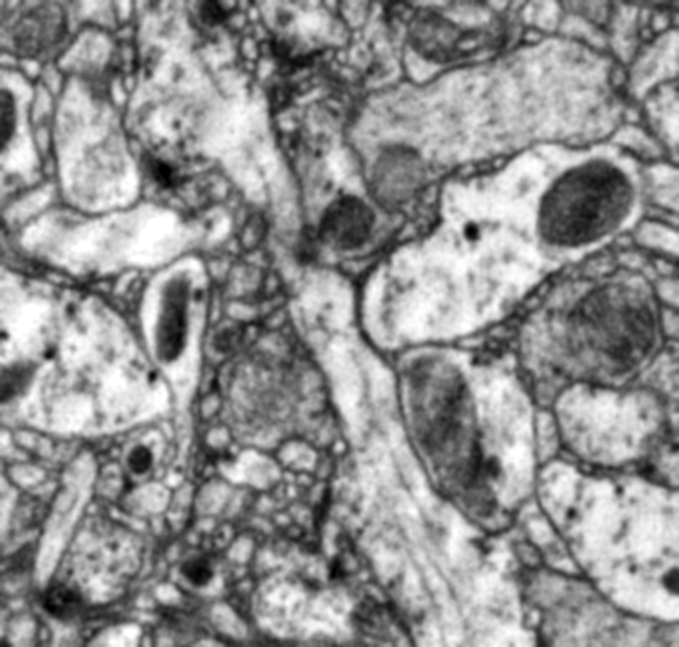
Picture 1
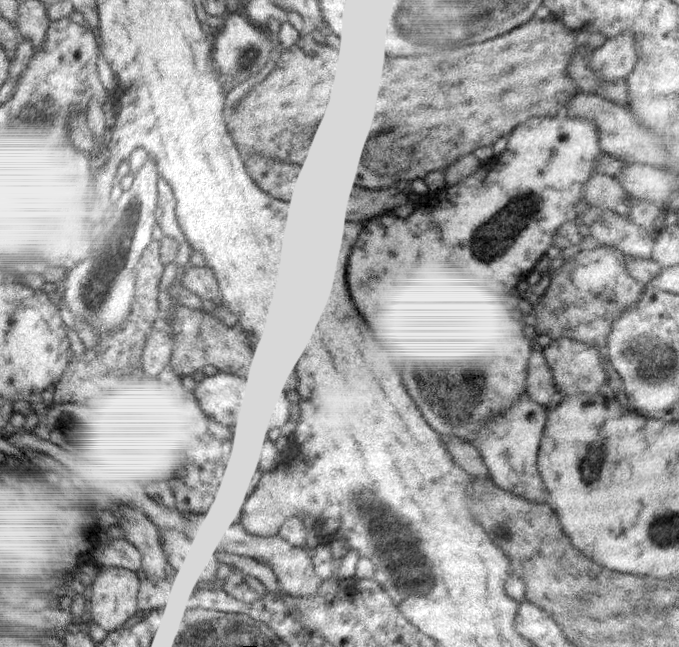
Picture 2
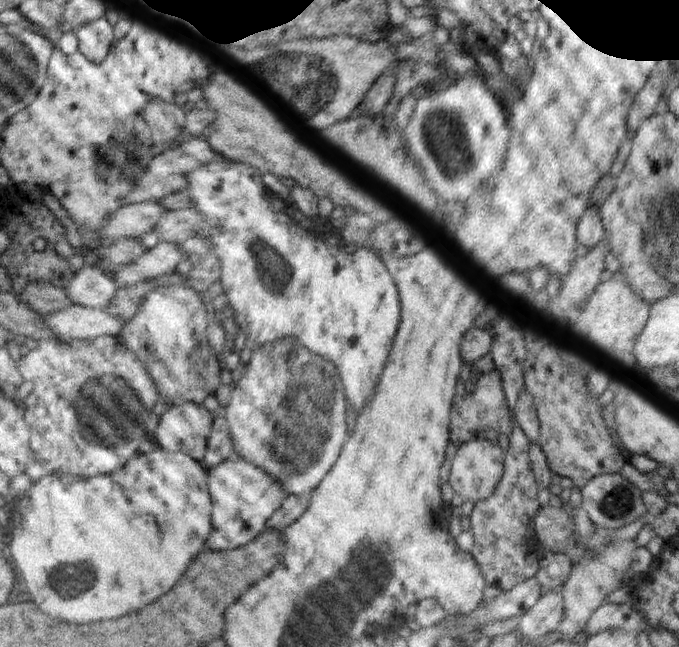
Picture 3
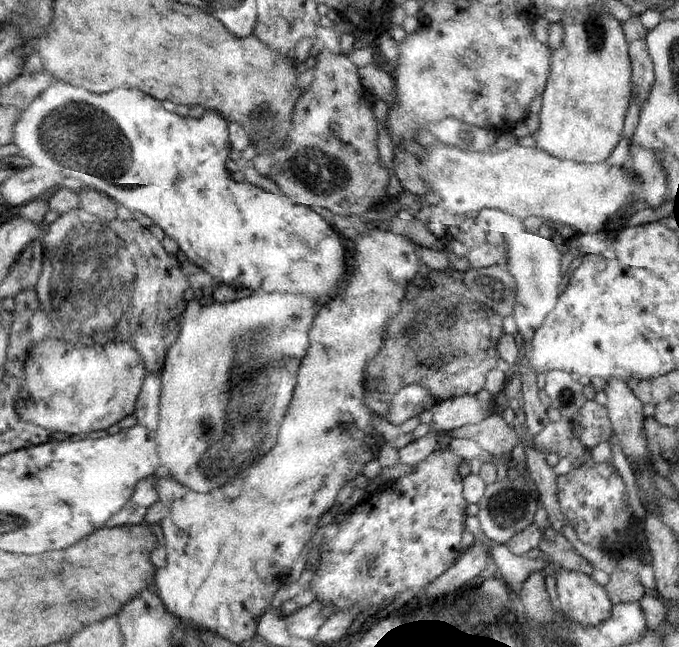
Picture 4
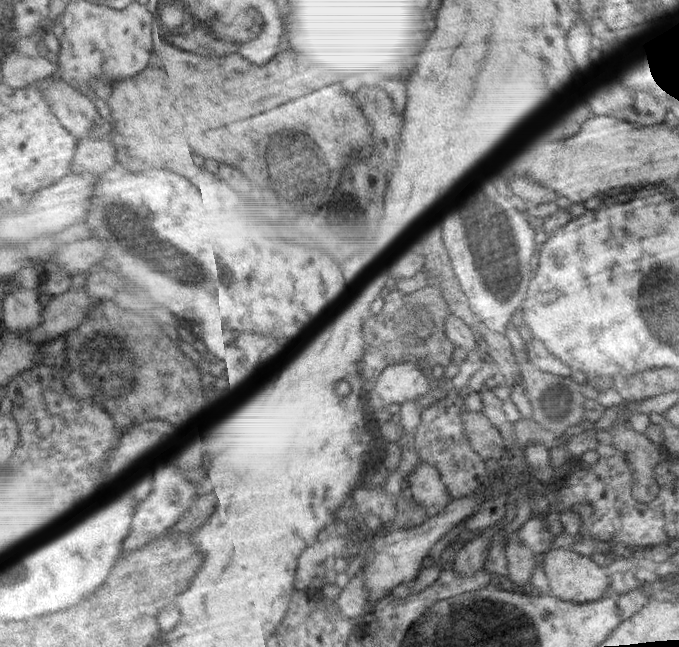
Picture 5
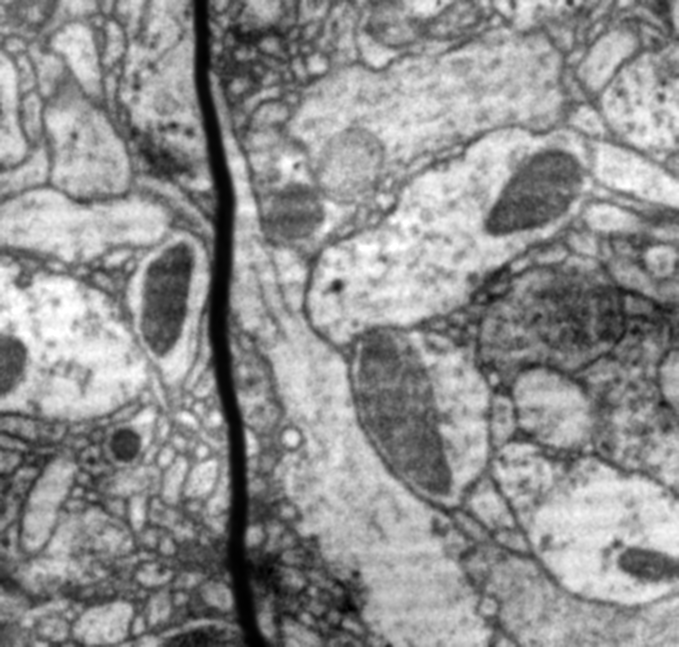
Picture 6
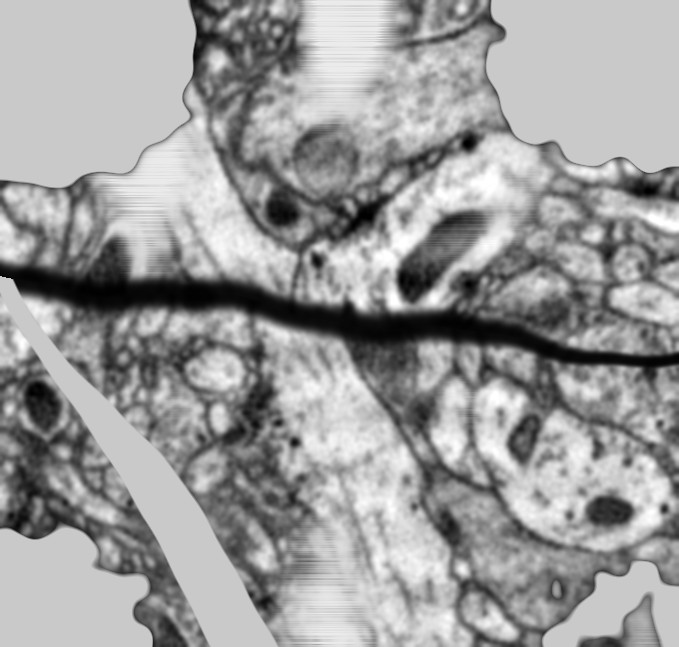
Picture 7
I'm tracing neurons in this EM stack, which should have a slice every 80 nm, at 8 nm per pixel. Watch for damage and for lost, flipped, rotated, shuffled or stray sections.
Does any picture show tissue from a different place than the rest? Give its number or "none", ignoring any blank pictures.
none

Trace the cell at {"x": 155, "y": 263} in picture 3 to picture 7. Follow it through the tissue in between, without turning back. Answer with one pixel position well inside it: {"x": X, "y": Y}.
{"x": 583, "y": 264}

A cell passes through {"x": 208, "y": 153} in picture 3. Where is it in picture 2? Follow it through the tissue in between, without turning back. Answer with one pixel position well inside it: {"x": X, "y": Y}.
{"x": 618, "y": 133}

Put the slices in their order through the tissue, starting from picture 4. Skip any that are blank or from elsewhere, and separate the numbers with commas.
4, 1, 6, 5, 7, 2, 3

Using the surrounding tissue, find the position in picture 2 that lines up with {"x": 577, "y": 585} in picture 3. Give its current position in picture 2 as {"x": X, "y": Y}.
{"x": 138, "y": 517}

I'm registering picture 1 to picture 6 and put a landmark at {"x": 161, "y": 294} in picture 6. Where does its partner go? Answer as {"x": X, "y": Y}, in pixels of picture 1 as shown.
{"x": 168, "y": 313}

